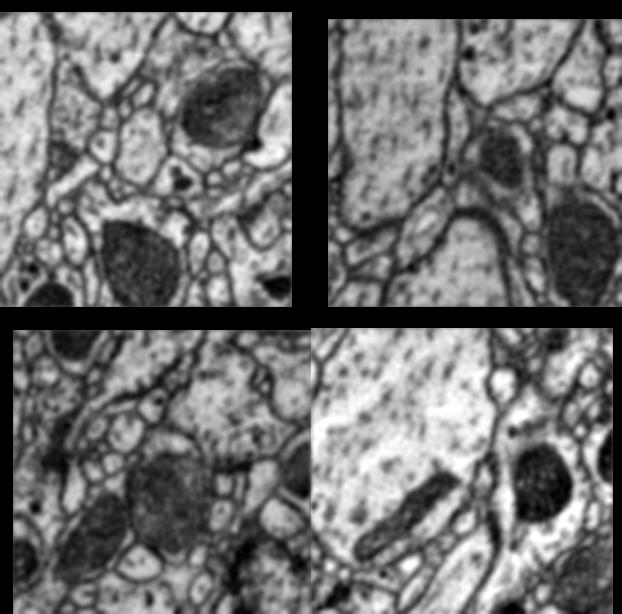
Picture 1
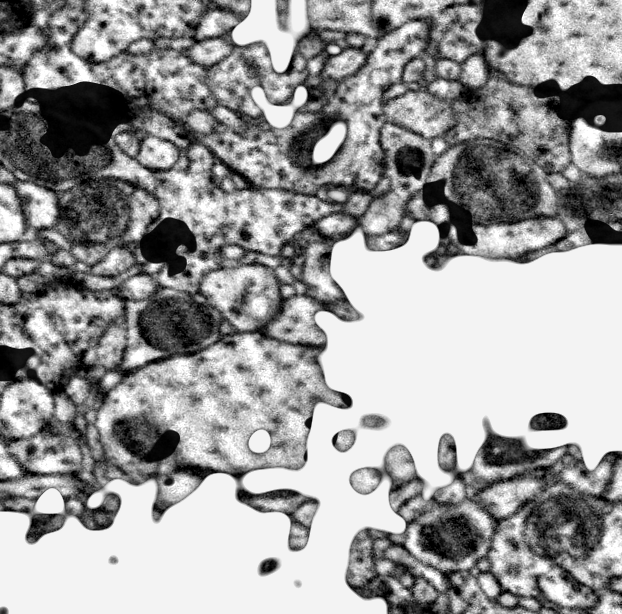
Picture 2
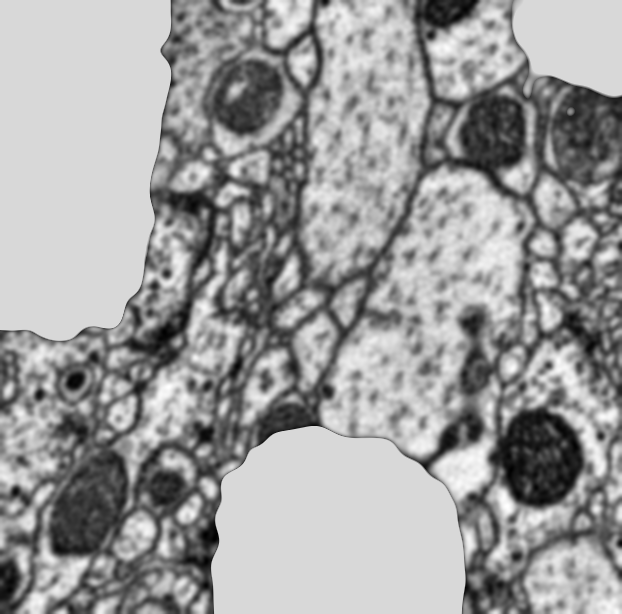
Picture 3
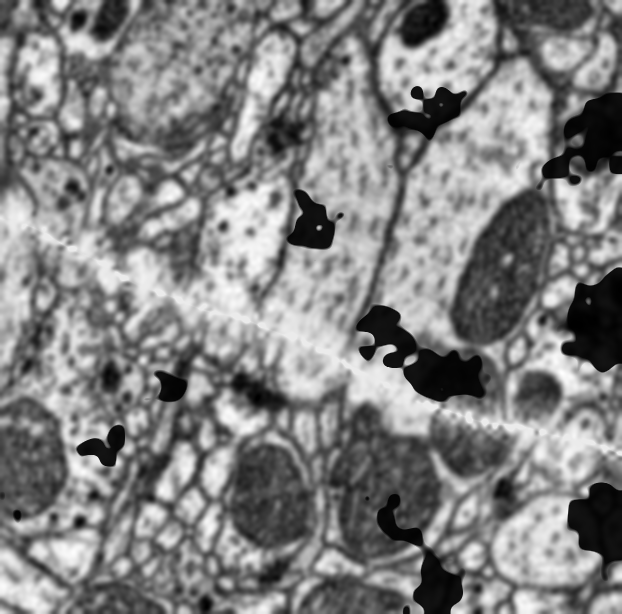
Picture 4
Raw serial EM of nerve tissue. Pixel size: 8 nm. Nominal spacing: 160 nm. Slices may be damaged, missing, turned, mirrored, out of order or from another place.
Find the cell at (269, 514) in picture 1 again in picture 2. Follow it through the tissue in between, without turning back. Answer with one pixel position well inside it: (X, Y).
(111, 350)

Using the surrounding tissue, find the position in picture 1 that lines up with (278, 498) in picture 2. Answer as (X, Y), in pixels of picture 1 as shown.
(476, 414)

